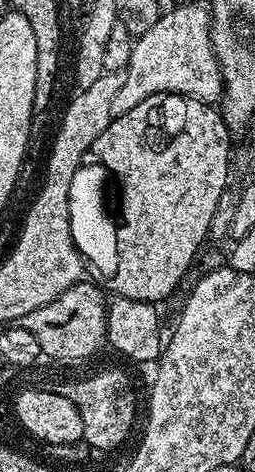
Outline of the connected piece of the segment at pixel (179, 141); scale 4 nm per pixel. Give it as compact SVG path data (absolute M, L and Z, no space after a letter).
M183 93L149 95L149 99L137 103L137 107L133 107L133 111L125 111L125 115L112 117L109 127L105 127L105 131L101 131L101 135L95 140L93 153L100 164L121 163L121 159L117 159L117 157L125 155L127 165L119 165L119 167L129 167L129 169L125 169L125 171L129 171L129 177L125 179L129 183L129 217L131 219L147 219L151 231L155 231L153 235L157 237L157 241L149 245L151 251L147 251L151 257L149 273L153 273L151 279L147 281L149 285L135 285L135 291L133 291L133 295L139 295L139 301L160 303L159 301L165 300L182 283L183 276L190 271L191 264L194 263L195 256L198 255L199 248L203 245L203 240L205 242L208 240L213 223L213 211L217 211L217 203L221 199L221 195L228 192L229 189L229 185L227 185L227 160L231 157L231 140L233 140L233 134L227 128L227 124L223 122L223 114L218 108L212 107L206 101L199 101L196 97L186 97Z

